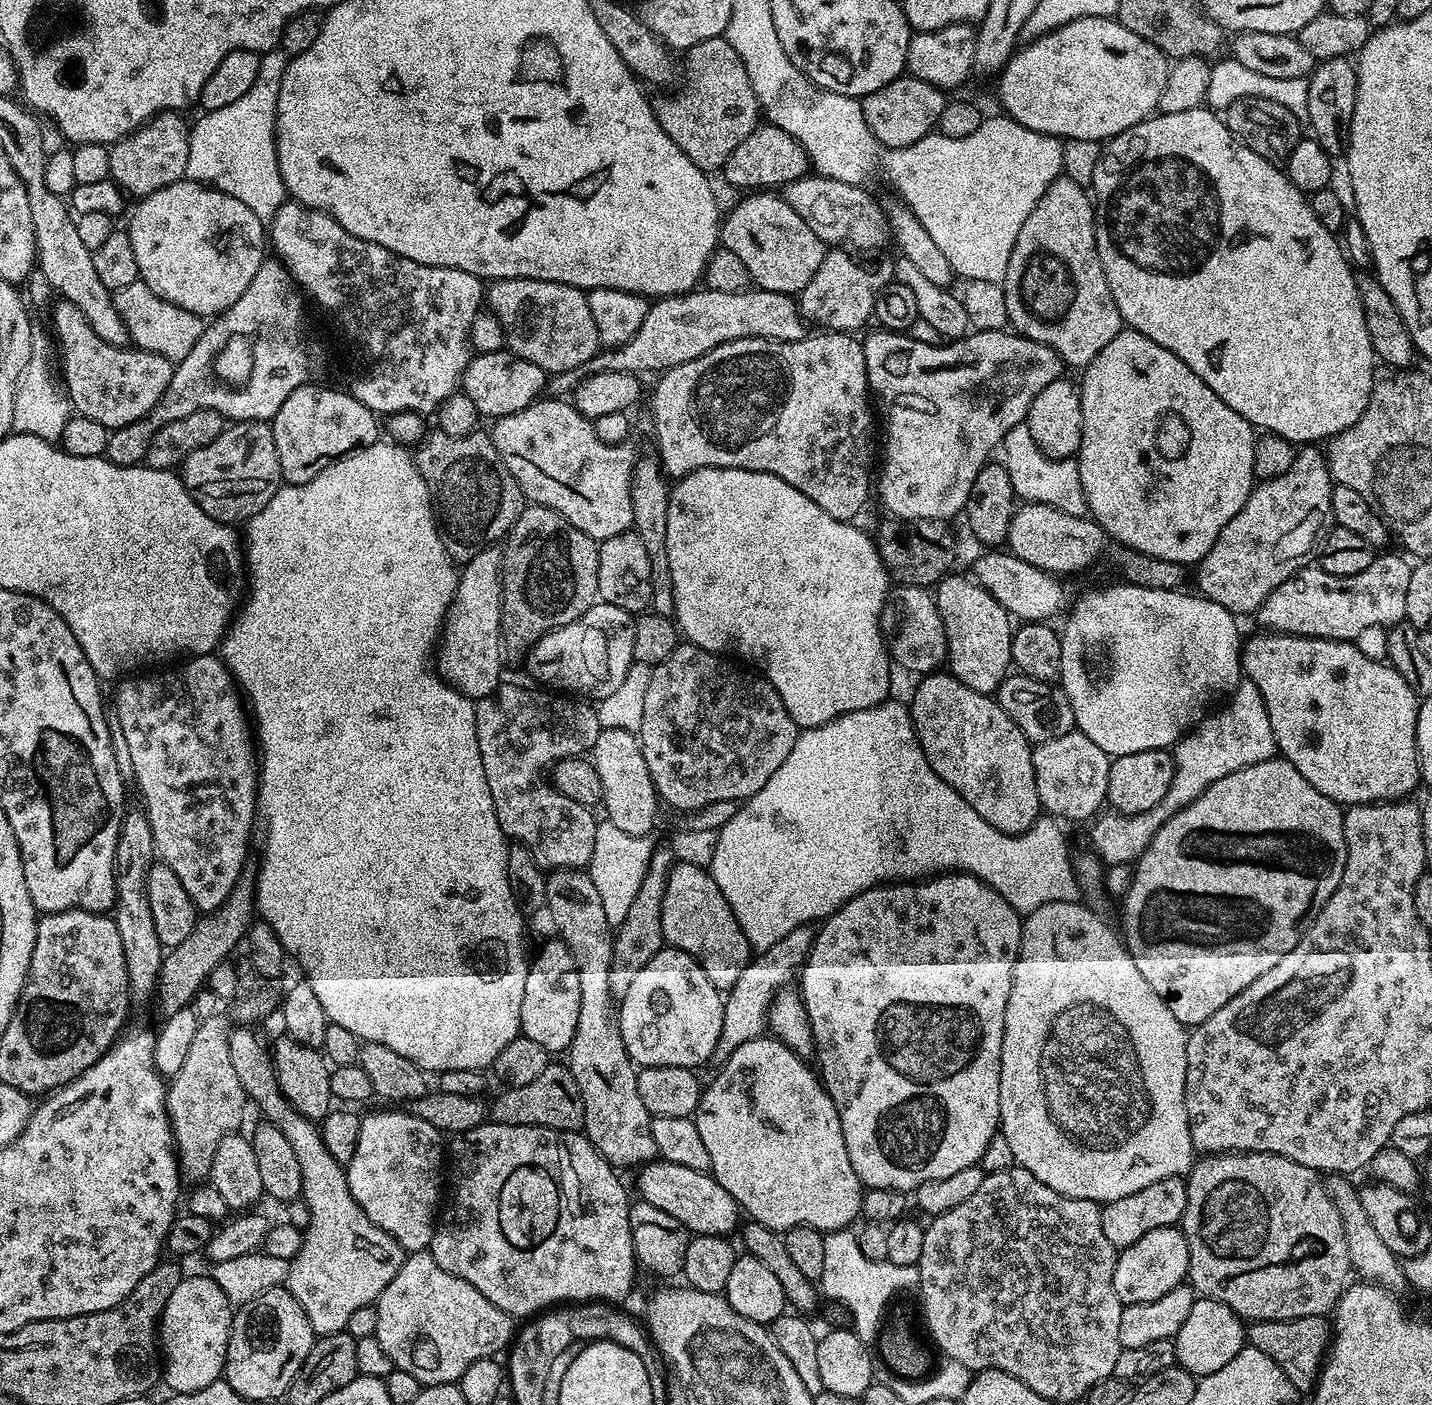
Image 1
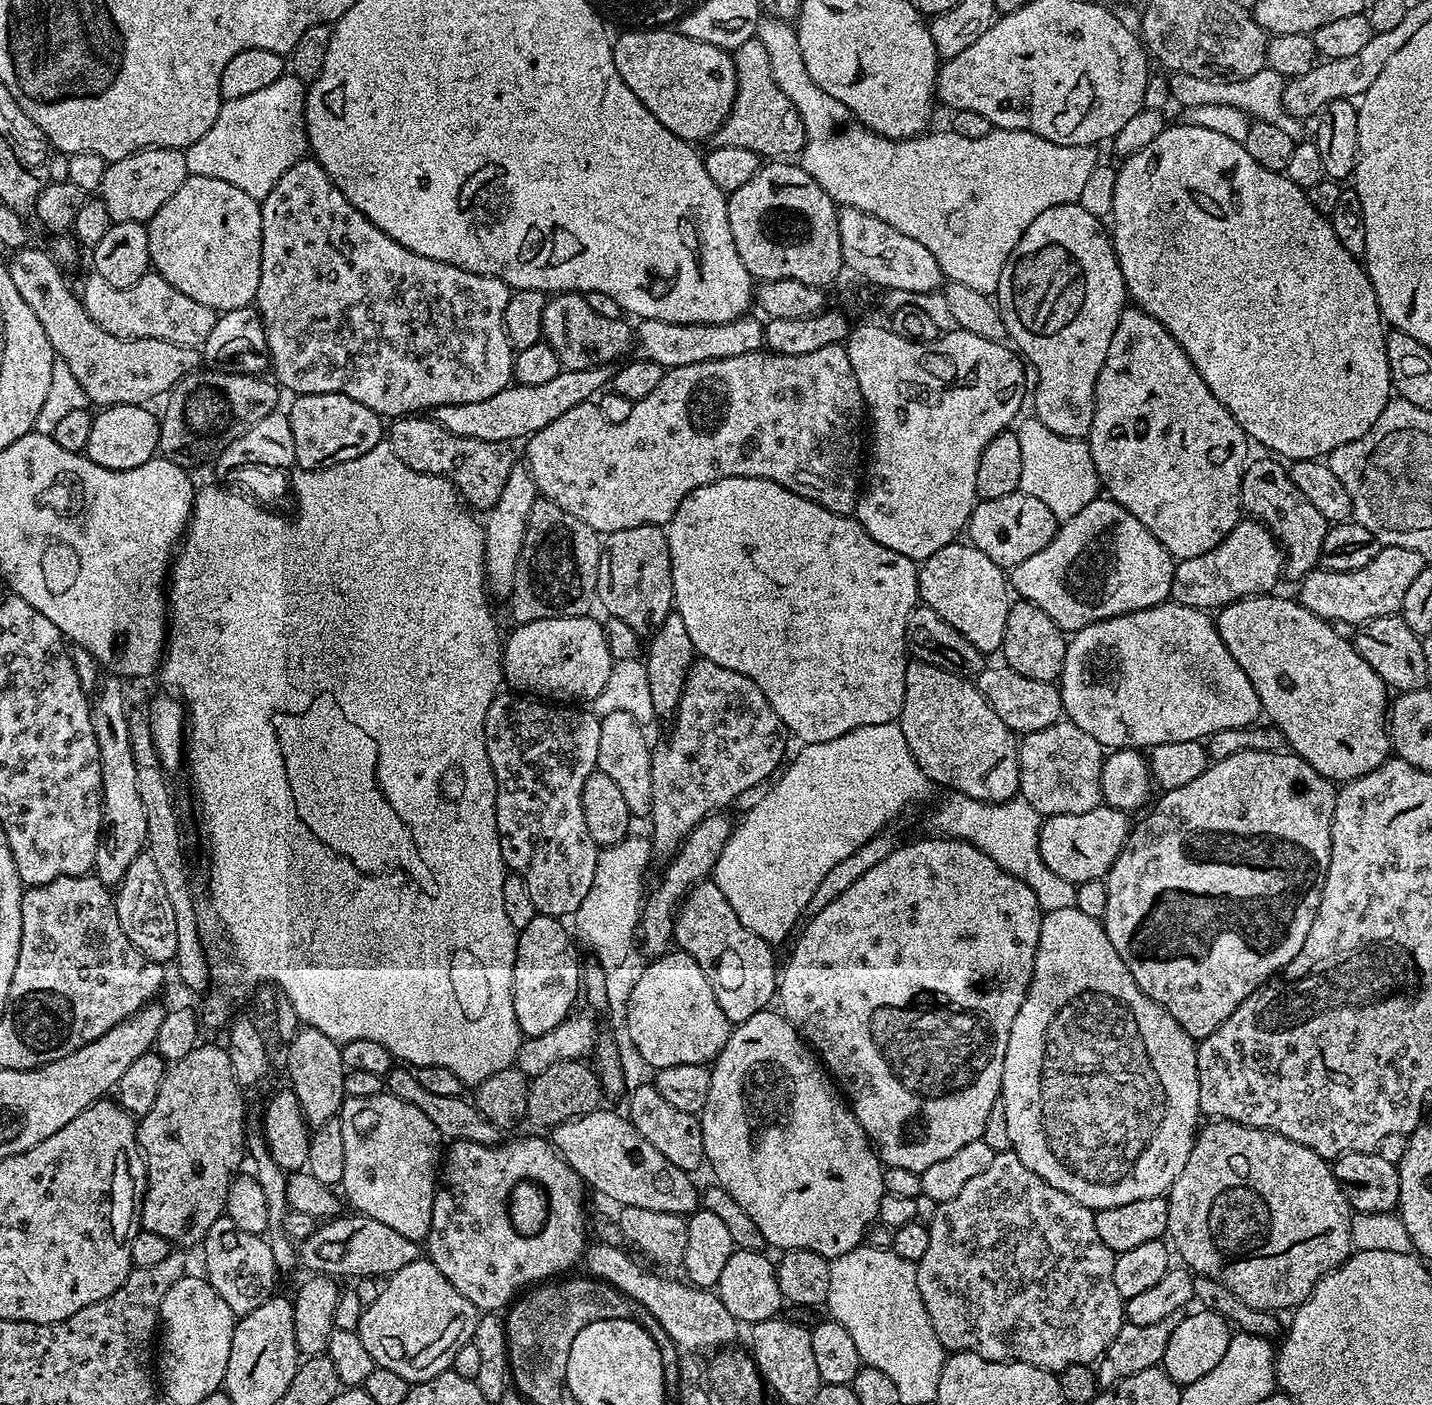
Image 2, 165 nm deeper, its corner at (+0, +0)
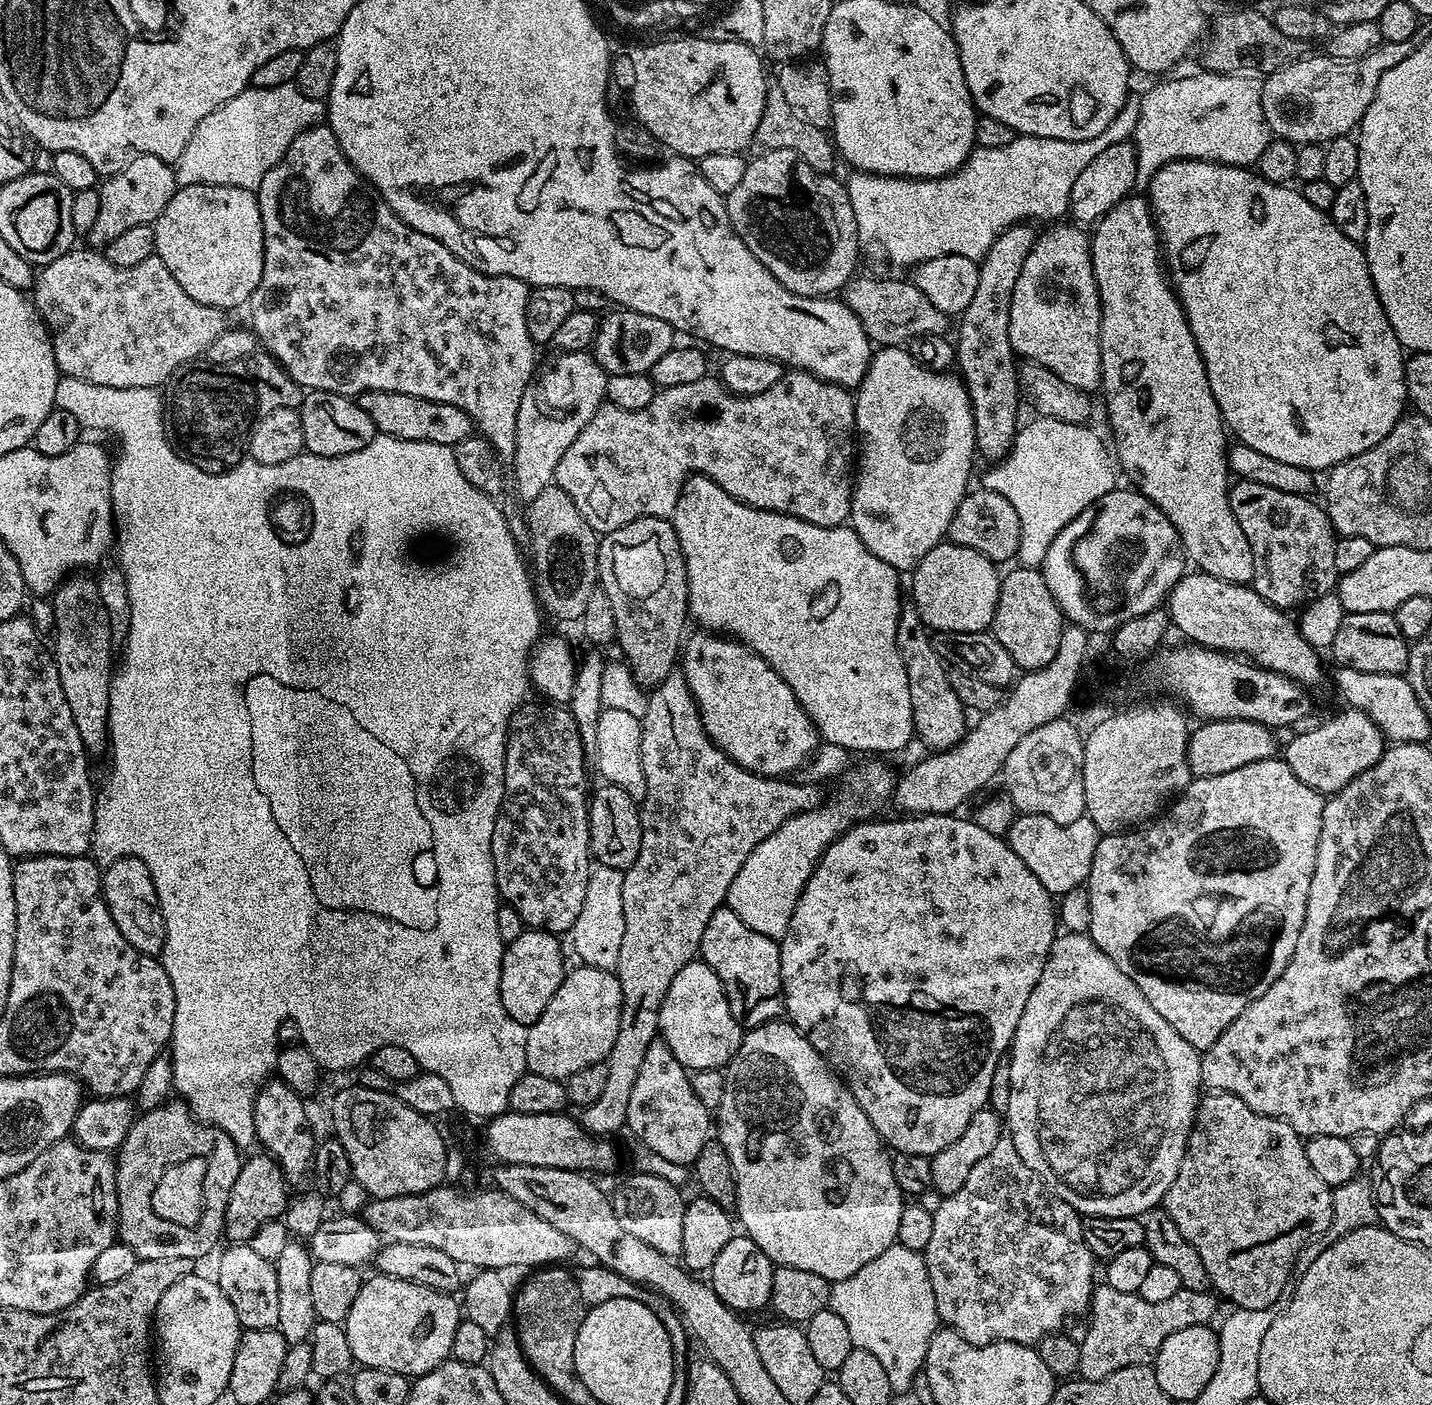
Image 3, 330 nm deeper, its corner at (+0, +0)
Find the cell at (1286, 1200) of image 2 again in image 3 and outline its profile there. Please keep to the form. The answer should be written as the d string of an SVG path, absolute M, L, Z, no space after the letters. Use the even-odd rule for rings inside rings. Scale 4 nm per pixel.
M1209 1091L1207 1094L1201 1095L1200 1102L1196 1105L1196 1120L1193 1122L1192 1132L1188 1136L1182 1166L1178 1166L1178 1178L1174 1178L1170 1190L1164 1195L1162 1207L1170 1214L1170 1218L1174 1218L1174 1226L1178 1226L1182 1238L1186 1238L1186 1242L1190 1242L1190 1246L1194 1246L1194 1250L1198 1250L1198 1258L1202 1258L1202 1266L1206 1266L1206 1274L1210 1274L1212 1279L1212 1288L1221 1297L1224 1295L1226 1299L1233 1300L1236 1308L1262 1310L1273 1307L1277 1303L1275 1300L1280 1295L1282 1295L1281 1297L1285 1295L1294 1276L1296 1259L1305 1244L1315 1241L1320 1238L1316 1236L1322 1235L1323 1232L1327 1233L1331 1229L1332 1189L1326 1182L1322 1182L1322 1178L1318 1178L1318 1174L1314 1174L1314 1166L1310 1166L1310 1158L1306 1158L1304 1145L1305 1141L1302 1137L1286 1122L1250 1110L1250 1106L1246 1106L1246 1102L1242 1102L1242 1098L1234 1098L1234 1094L1229 1092Z

